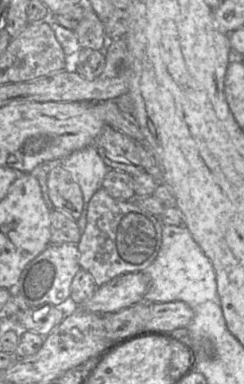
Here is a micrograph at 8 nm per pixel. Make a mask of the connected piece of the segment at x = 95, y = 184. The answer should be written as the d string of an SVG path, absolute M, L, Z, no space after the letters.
M87 146L57 161L45 164L63 167L80 186L84 204L77 224L82 234L86 228L89 202L95 192L102 188L104 177L109 171L108 166L93 146Z

